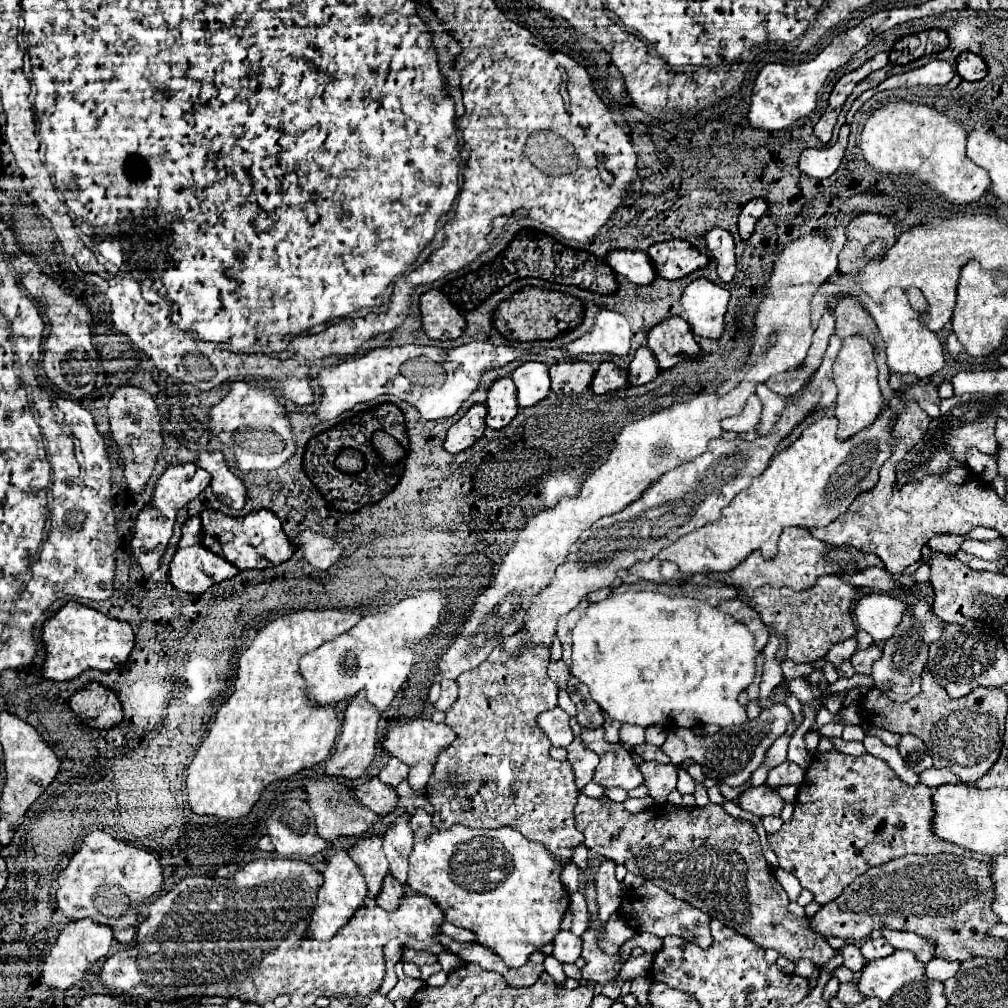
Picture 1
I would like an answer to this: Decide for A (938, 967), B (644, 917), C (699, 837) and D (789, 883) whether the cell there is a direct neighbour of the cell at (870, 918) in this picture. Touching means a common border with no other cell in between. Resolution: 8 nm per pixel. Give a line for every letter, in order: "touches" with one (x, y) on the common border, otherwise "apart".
A: touches (947, 959)
B: apart
C: touches (813, 930)
D: apart

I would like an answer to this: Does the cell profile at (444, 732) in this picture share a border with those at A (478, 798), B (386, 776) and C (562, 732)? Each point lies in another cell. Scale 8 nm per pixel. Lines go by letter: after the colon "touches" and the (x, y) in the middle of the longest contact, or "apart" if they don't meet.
A: touches (440, 751)
B: touches (403, 763)
C: apart

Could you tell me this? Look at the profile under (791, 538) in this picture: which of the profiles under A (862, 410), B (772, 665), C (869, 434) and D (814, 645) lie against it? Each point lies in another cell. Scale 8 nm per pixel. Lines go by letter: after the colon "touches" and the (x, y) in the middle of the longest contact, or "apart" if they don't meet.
A: apart
B: apart
C: touches (761, 552)
D: touches (790, 587)

